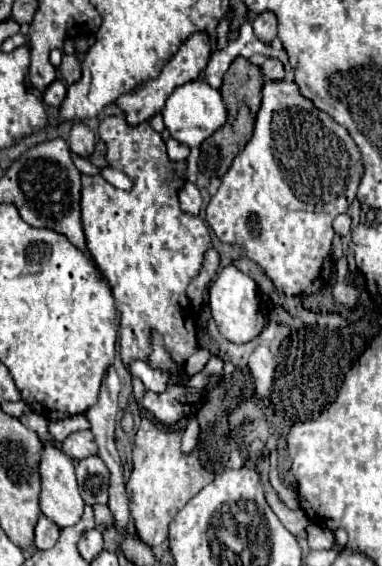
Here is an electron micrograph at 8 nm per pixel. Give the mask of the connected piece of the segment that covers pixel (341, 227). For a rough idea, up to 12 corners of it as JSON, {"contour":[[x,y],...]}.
{"contour":[[336,216],[334,232],[350,234],[350,216]]}

